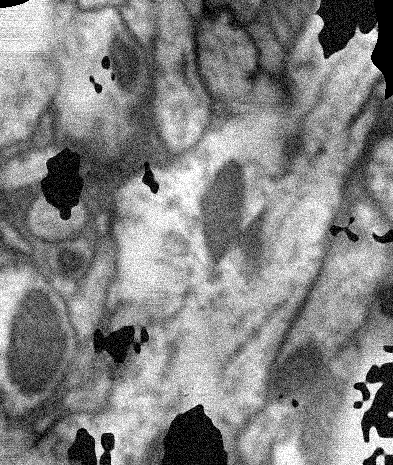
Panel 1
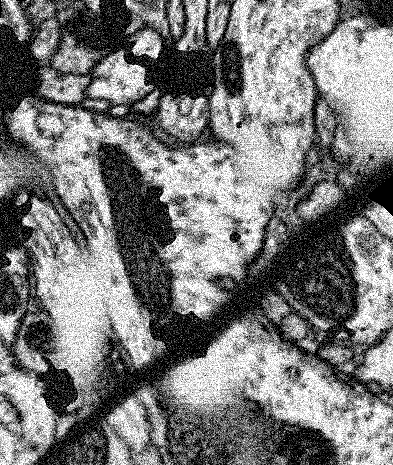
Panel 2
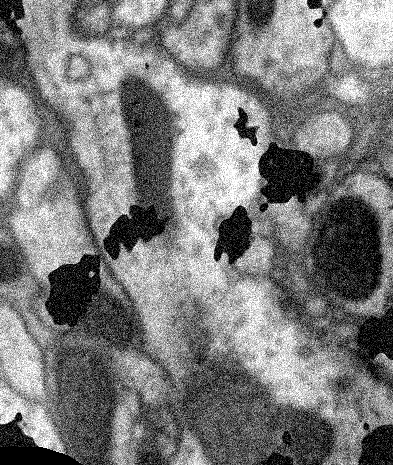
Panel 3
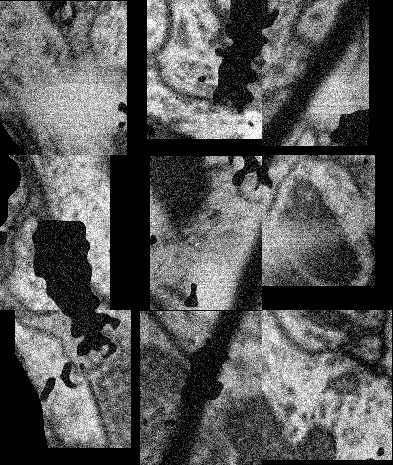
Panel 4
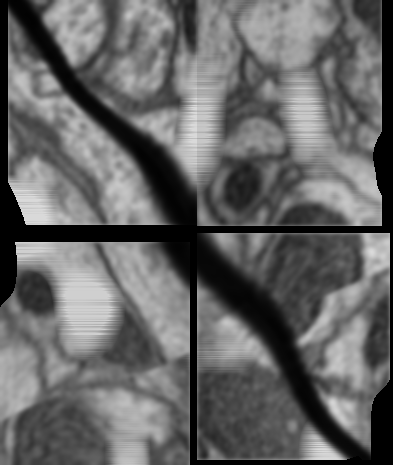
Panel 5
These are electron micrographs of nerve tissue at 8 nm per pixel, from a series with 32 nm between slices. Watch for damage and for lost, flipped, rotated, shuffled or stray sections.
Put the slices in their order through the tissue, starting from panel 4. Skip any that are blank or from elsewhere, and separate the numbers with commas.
4, 1, 3, 5, 2

